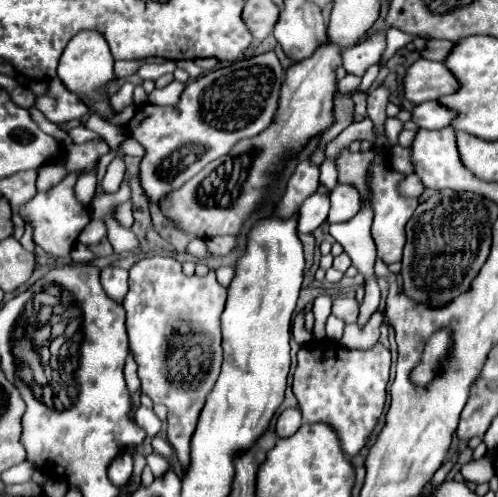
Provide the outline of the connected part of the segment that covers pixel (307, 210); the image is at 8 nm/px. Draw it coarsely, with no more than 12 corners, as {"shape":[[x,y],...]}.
{"shape":[[330,189],[318,191],[300,207],[298,233],[312,233],[328,215]]}

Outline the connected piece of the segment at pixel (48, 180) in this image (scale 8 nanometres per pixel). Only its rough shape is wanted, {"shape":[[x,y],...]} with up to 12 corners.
{"shape":[[46,164],[38,169],[36,187],[47,191],[66,175],[66,168]]}

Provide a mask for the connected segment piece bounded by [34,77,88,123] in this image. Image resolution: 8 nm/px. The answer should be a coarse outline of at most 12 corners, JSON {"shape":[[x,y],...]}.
{"shape":[[58,77],[34,107],[52,123],[80,119],[88,107]]}

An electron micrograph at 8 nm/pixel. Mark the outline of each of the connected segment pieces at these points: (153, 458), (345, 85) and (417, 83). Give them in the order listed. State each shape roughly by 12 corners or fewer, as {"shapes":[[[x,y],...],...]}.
{"shapes":[[[156,453],[148,455],[148,467],[156,477],[170,469],[168,461]],[[348,73],[338,81],[337,89],[343,95],[360,85],[360,77]],[[418,59],[406,69],[404,97],[418,105],[454,93],[444,63]]]}

